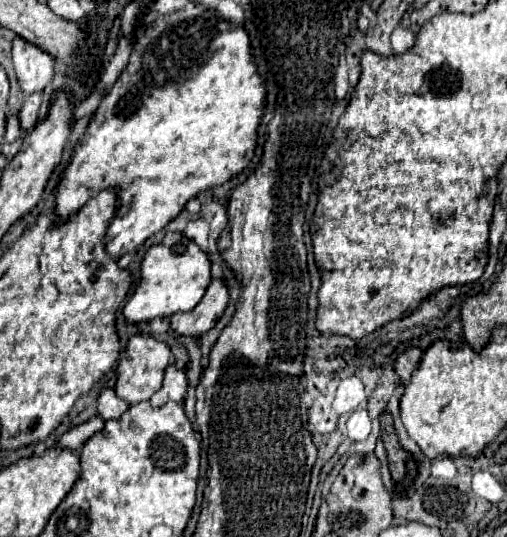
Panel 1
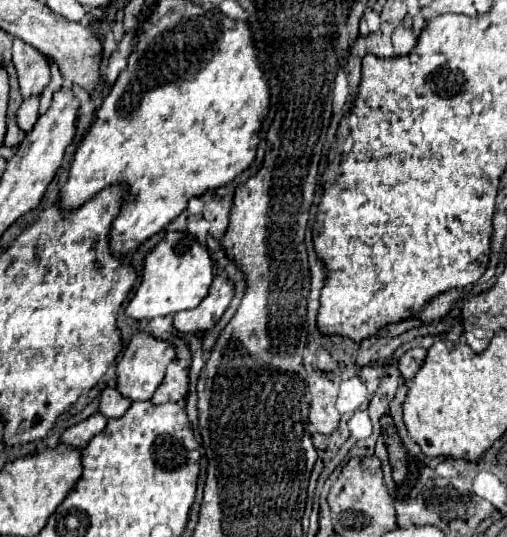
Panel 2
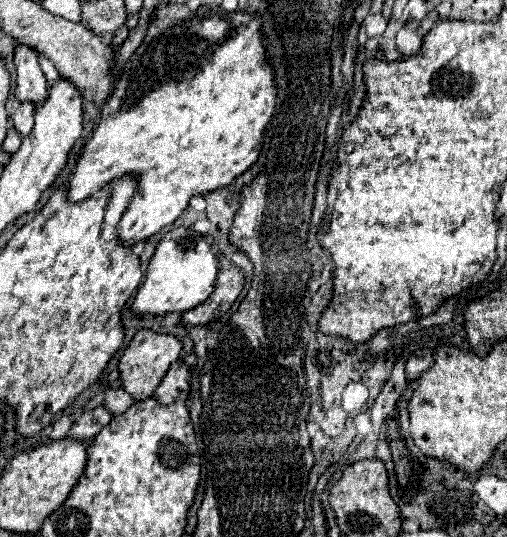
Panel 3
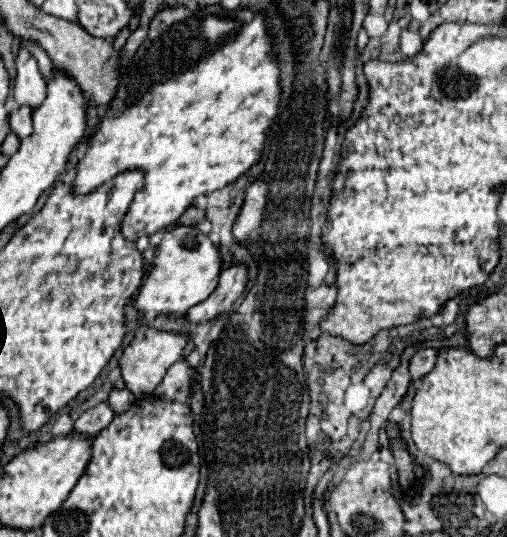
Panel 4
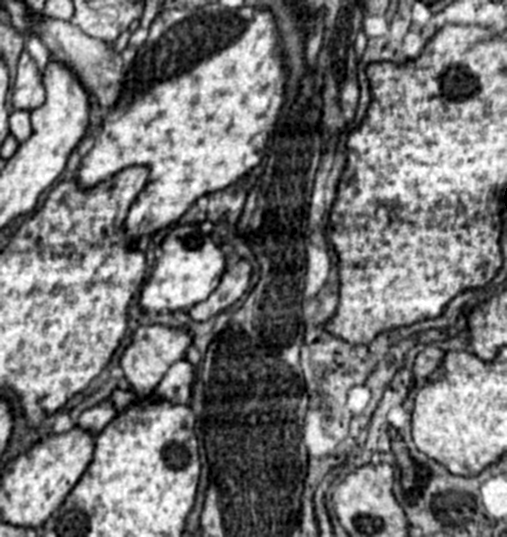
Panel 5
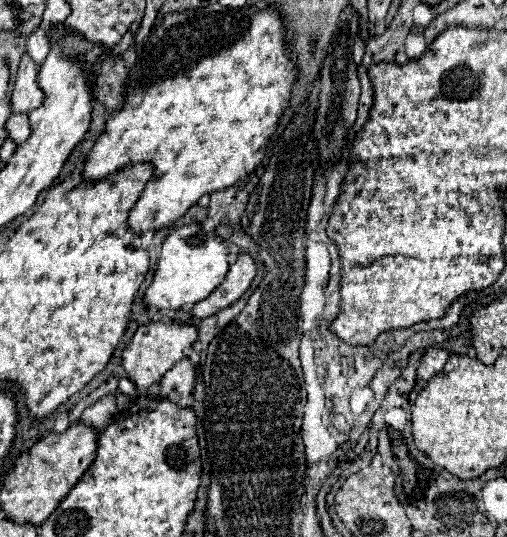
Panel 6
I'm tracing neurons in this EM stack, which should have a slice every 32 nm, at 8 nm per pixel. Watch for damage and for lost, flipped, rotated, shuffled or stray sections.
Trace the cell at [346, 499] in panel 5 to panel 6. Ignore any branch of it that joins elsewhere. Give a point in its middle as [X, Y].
[366, 504]

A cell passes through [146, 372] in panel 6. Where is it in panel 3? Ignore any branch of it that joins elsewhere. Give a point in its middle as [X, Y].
[142, 368]

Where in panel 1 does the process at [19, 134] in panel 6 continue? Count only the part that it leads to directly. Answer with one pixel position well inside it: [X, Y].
[33, 104]

